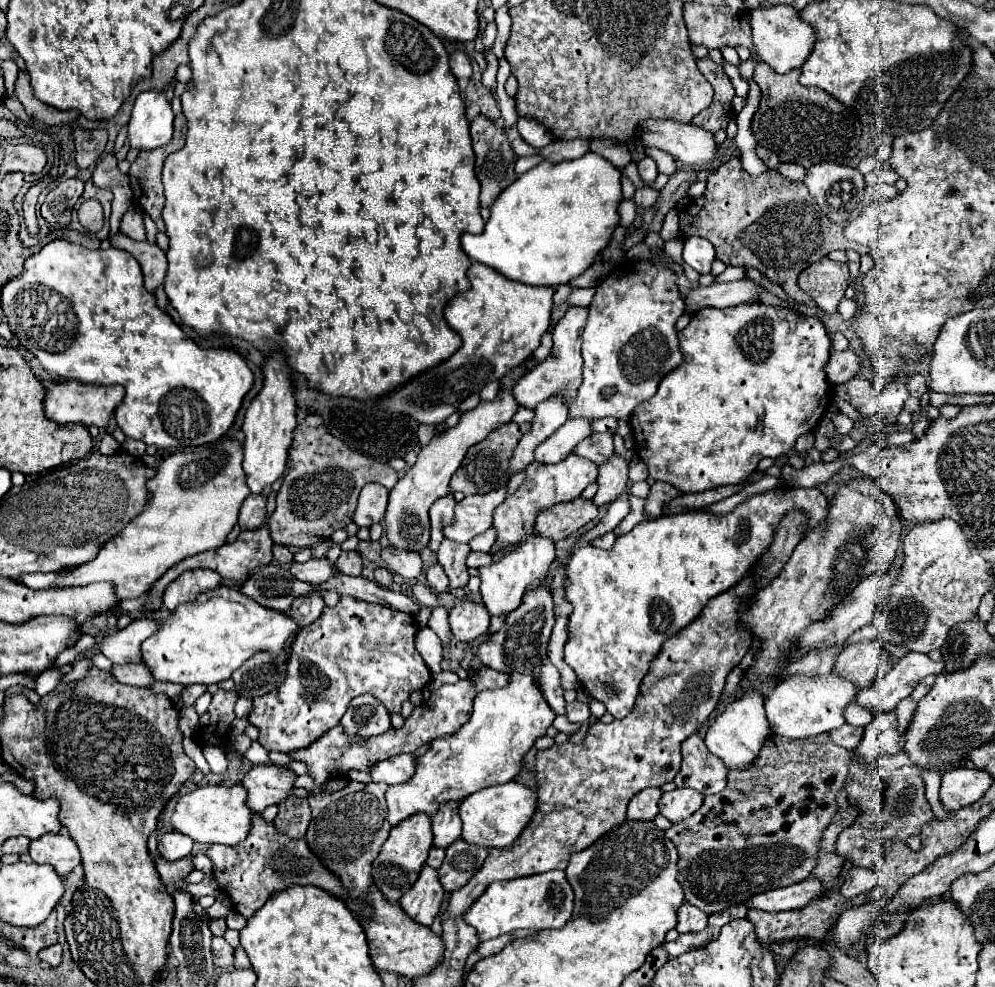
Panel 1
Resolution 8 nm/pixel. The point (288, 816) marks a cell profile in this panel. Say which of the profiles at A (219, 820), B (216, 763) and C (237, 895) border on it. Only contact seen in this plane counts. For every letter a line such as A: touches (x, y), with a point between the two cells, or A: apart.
A: apart
B: apart
C: touches (284, 833)

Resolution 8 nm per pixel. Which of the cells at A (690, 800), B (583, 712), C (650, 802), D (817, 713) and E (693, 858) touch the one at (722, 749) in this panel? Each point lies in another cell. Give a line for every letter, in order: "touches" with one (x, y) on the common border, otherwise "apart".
A: apart
B: apart
C: apart
D: touches (766, 716)
E: touches (755, 761)

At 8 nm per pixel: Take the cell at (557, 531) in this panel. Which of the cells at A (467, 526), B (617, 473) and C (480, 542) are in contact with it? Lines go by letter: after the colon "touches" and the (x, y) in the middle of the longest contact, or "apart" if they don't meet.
A: apart
B: touches (596, 504)
C: apart

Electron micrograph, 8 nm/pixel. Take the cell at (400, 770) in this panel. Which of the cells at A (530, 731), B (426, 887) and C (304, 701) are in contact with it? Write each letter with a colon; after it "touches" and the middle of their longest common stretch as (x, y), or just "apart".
A: touches (409, 777)
B: apart
C: apart

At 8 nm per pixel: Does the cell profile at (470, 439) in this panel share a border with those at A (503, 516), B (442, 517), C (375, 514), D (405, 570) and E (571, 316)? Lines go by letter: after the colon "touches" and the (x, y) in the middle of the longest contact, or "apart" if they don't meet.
A: apart
B: touches (429, 516)
C: touches (386, 507)
D: touches (401, 549)
E: touches (512, 392)

